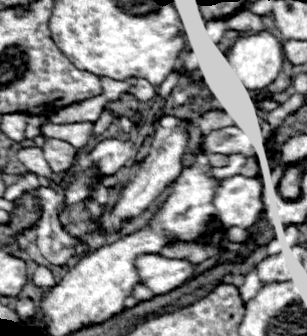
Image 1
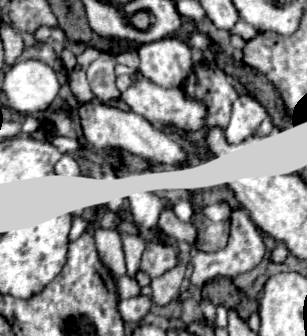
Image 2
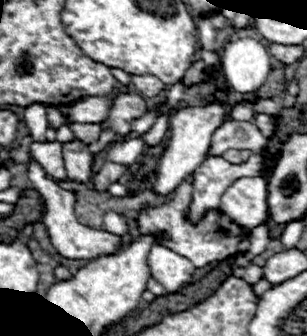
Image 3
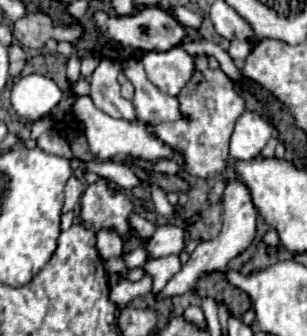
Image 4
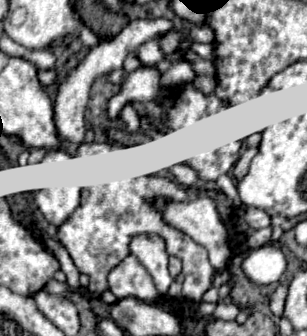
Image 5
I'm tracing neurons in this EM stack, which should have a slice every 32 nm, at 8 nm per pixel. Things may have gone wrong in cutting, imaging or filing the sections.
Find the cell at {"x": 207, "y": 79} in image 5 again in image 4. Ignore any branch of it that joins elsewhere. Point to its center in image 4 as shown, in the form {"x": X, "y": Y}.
{"x": 110, "y": 246}

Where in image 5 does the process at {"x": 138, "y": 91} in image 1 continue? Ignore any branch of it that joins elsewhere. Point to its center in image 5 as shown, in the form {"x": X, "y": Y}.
{"x": 242, "y": 164}

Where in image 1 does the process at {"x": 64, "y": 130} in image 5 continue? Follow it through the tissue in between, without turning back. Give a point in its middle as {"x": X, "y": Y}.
{"x": 56, "y": 245}

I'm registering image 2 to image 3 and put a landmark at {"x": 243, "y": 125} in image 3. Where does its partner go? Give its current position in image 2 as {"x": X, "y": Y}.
{"x": 91, "y": 75}

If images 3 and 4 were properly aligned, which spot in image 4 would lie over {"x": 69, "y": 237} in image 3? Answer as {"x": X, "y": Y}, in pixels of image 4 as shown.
{"x": 237, "y": 238}

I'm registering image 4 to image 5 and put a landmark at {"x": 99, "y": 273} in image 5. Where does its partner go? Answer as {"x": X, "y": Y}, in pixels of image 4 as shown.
{"x": 199, "y": 69}

